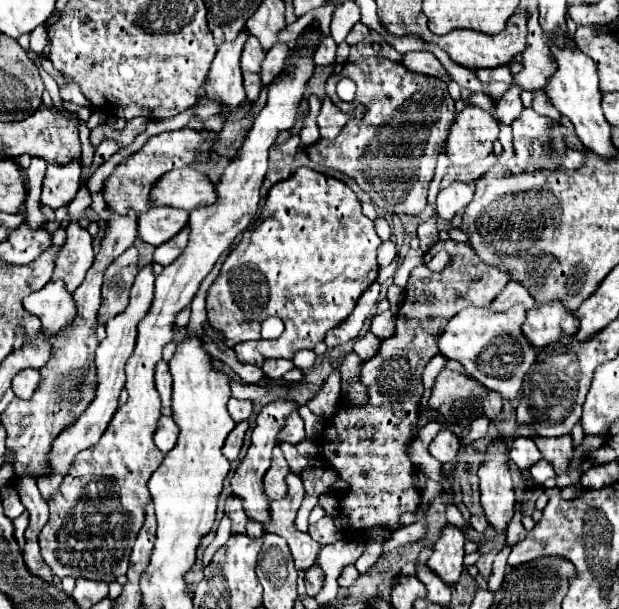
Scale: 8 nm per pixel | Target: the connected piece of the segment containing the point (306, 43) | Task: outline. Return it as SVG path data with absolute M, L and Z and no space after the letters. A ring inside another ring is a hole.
M311 20L303 38L297 38L291 44L283 72L267 88L267 104L257 114L253 128L237 150L237 156L223 170L217 184L217 202L213 206L191 210L187 248L155 278L153 304L147 316L139 322L137 346L125 366L125 388L129 392L129 400L115 412L101 440L73 458L71 470L65 474L57 494L49 498L51 514L39 534L39 546L43 560L59 578L71 576L75 580L87 578L109 584L129 568L129 554L133 550L135 536L143 526L145 506L151 498L147 482L159 468L159 462L163 462L163 452L153 442L153 434L161 418L161 398L153 382L155 366L163 358L163 348L173 340L177 314L191 304L201 280L213 270L219 256L255 220L259 210L259 190L267 176L269 148L275 144L281 130L291 130L295 124L305 86L315 72L313 54L321 40L323 32L319 20Z

